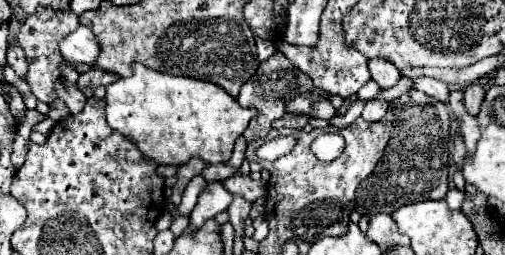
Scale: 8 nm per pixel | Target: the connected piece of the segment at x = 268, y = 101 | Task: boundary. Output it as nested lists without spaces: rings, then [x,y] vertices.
[[[274,53],[268,61],[262,61],[260,67],[256,69],[254,77],[250,77],[250,81],[242,85],[242,91],[238,95],[240,105],[256,107],[256,111],[258,111],[256,119],[244,131],[244,139],[248,143],[252,143],[256,139],[266,137],[270,133],[270,129],[272,129],[272,121],[280,119],[286,113],[286,101],[294,99],[294,95],[300,95],[304,87],[306,87],[306,93],[310,93],[314,89],[314,83],[310,83],[308,75],[304,75],[298,67],[294,67],[288,59],[284,59],[282,53]]]

